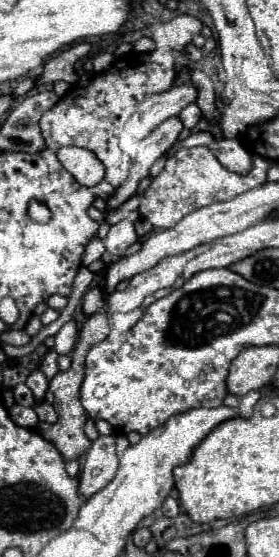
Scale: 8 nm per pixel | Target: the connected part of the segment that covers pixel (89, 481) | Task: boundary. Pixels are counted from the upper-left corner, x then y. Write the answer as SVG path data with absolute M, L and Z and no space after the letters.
M99 436L91 444L85 464L81 468L79 492L89 498L105 488L105 484L109 484L109 480L117 474L117 466L119 460L115 452L115 436Z

